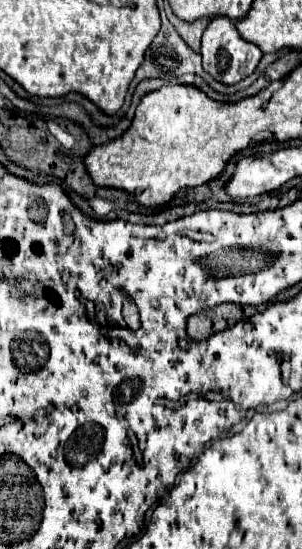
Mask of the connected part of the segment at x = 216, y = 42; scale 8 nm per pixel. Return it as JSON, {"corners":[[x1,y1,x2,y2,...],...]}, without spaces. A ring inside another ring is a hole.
{"corners":[[218,16,218,18,210,20,208,28,202,34,200,56,202,56,202,68,214,80,218,80,222,84,236,84,236,82,244,80,246,76,250,76,256,70,256,66,262,58,262,50,254,48,254,44,242,40,242,36,238,36,238,30,236,30,234,22,230,22,224,16]]}

